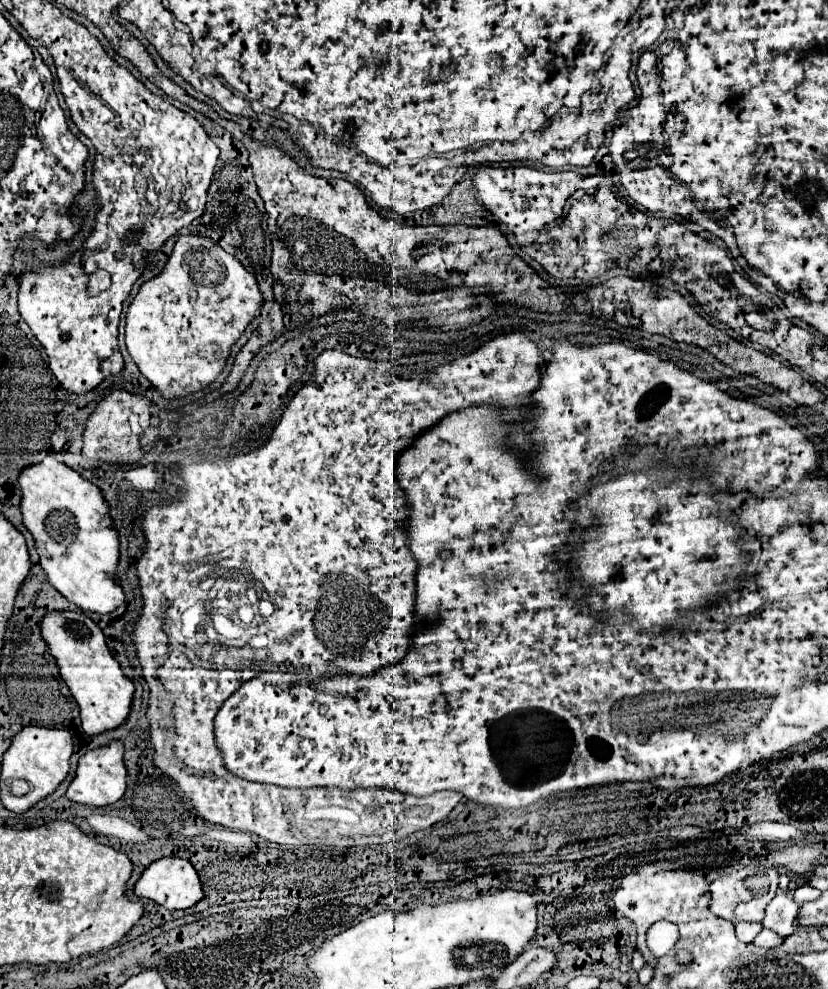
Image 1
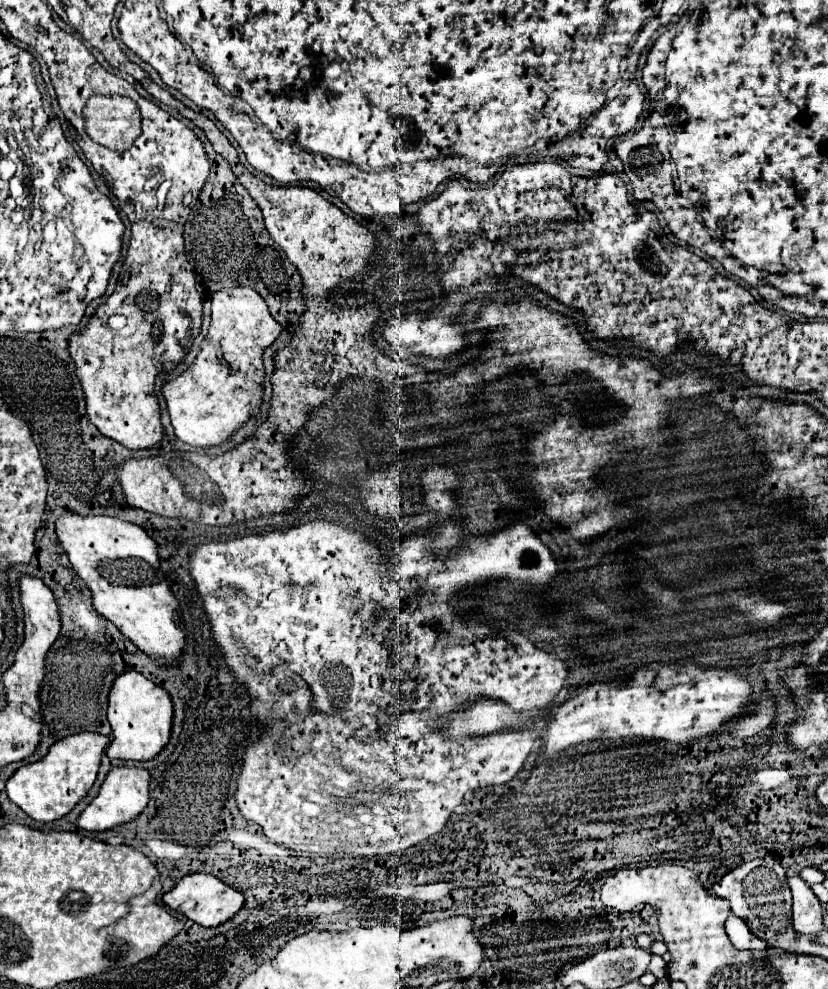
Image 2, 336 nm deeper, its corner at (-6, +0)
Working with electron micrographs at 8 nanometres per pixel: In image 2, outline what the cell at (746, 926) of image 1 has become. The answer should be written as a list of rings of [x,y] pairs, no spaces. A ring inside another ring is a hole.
[[[728,916],[726,920],[726,934],[730,938],[730,942],[738,948],[738,950],[764,950],[768,944],[760,938],[756,938],[748,926],[744,924],[744,920],[740,920],[738,916]]]

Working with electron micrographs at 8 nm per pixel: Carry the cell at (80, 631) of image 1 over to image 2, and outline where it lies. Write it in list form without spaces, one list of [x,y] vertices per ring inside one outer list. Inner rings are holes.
[[[130,670],[116,678],[108,696],[108,722],[112,726],[112,742],[106,750],[108,758],[148,762],[154,760],[168,744],[172,734],[172,700],[168,692]]]

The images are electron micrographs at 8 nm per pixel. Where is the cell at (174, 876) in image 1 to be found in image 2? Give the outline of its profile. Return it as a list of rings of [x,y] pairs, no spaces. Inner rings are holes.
[[[188,874],[188,876],[184,876],[170,892],[166,892],[162,896],[162,900],[168,908],[184,914],[186,918],[190,918],[196,924],[206,926],[206,928],[214,928],[214,926],[228,922],[238,910],[244,908],[244,902],[246,902],[242,892],[224,884],[222,880],[214,878],[212,874]]]

